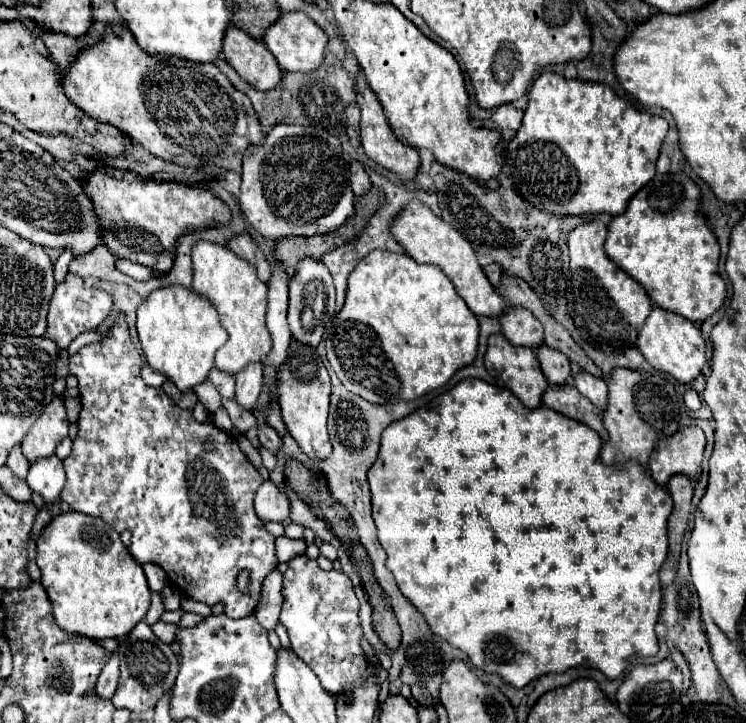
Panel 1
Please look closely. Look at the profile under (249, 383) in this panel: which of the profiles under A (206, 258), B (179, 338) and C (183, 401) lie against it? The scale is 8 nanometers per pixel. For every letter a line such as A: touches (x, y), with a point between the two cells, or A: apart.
A: touches (247, 365)
B: apart
C: apart

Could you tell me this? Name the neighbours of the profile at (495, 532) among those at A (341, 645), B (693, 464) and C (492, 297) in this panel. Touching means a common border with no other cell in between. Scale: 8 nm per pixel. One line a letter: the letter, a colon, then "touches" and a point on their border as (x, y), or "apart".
A: apart
B: touches (654, 480)
C: apart

